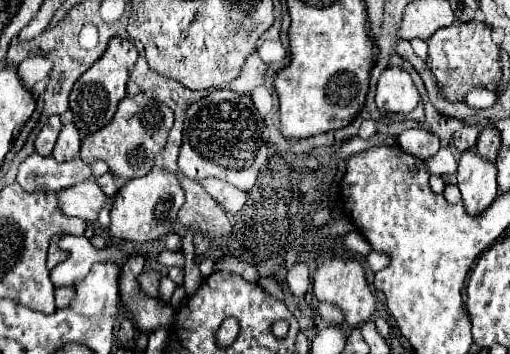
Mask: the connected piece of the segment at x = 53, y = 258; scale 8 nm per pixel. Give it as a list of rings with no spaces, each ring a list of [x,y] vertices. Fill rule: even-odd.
[[[58,234],[54,240],[52,240],[49,250],[48,250],[48,256],[47,256],[47,268],[52,271],[56,264],[64,261],[67,257],[62,257],[62,254],[57,254],[57,241],[60,239],[60,237],[63,234]]]

